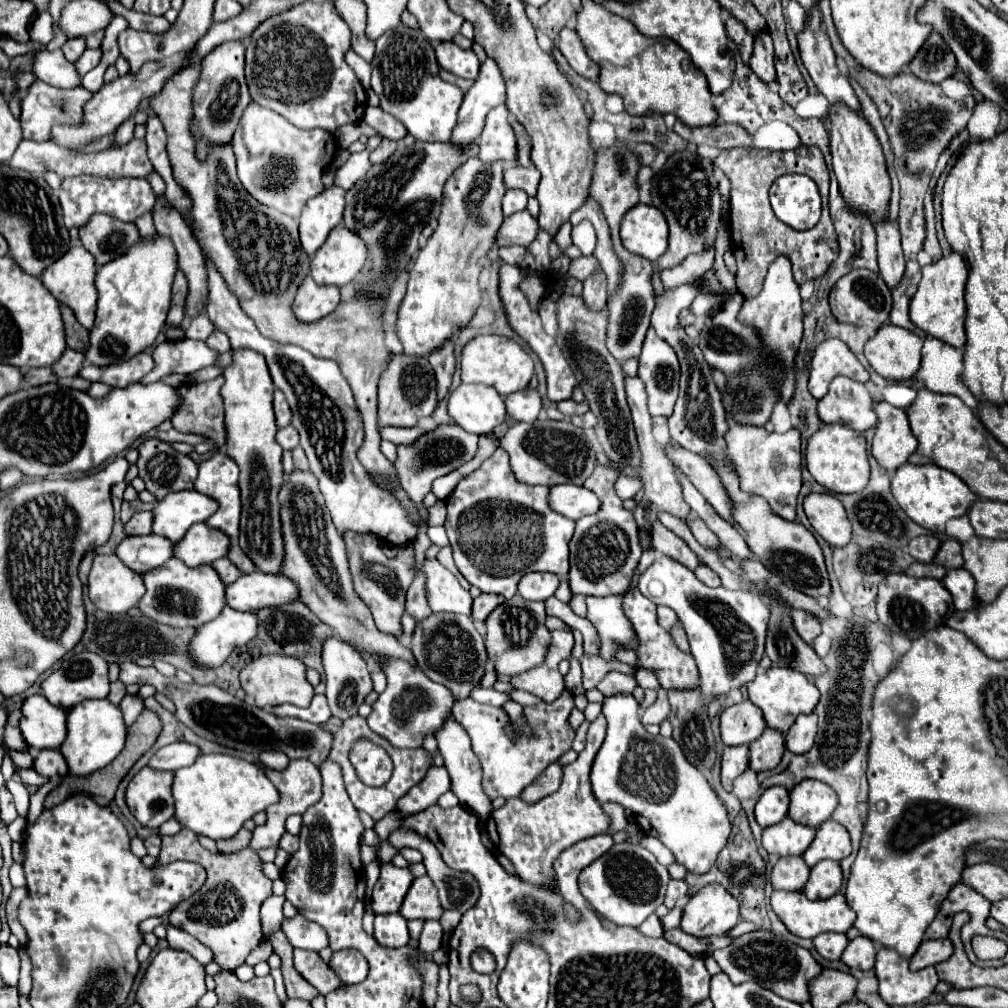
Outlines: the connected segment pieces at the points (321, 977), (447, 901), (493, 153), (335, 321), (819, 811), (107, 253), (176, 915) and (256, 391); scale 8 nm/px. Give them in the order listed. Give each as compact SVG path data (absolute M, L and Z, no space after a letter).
M294 950L294 966L320 994L328 994L342 986L338 976L328 968L328 964L318 956L318 952Z
M402 828L394 830L388 842L400 850L398 846L410 846L422 852L424 866L428 876L432 878L434 886L438 888L438 897L443 909L456 908L460 913L472 908L476 904L480 890L476 880L468 876L468 872L452 870L444 864L440 852L436 852L436 846L430 840L424 840L422 836L416 836L416 832L404 832Z
M498 106L486 116L484 130L478 138L478 158L486 162L506 160L516 164L516 138L506 118L506 106Z
M188 60L182 68L178 68L164 84L162 92L150 98L152 112L162 120L162 126L168 134L168 158L172 164L172 172L180 188L188 198L194 200L190 208L188 222L194 228L198 242L206 248L216 270L222 274L226 286L236 294L240 308L256 322L258 330L280 344L296 344L316 358L334 360L340 366L340 372L350 382L350 388L356 396L356 406L364 416L364 448L360 448L360 462L372 476L386 478L392 482L392 496L406 508L416 528L422 528L420 510L412 504L408 492L400 486L392 462L380 450L380 434L376 428L376 392L378 378L382 372L382 364L388 358L384 348L384 332L382 332L382 314L384 308L380 304L364 304L350 298L342 302L328 316L304 324L292 316L290 304L294 300L296 288L306 278L310 268L310 258L300 248L298 240L298 222L270 206L260 204L252 198L240 184L236 176L236 162L232 144L212 144L208 148L206 160L196 156L196 136L192 132L194 120L190 118L194 104L192 94L194 86L200 78L200 60Z
M802 780L790 790L788 816L804 826L818 828L836 808L836 792L820 780Z
M100 214L80 228L80 242L96 258L96 264L104 266L140 242L140 232L134 224Z
M182 828L176 836L164 836L156 866L164 866L177 860L198 862L206 868L208 880L204 890L184 900L170 912L170 924L186 930L204 946L214 952L214 962L222 970L234 970L244 964L246 956L262 942L260 930L260 904L272 894L272 880L260 870L260 858L250 848L236 854L212 854L200 846L198 836Z
M240 350L232 352L234 364L224 368L224 386L222 386L222 398L226 408L226 454L238 464L240 468L240 496L242 496L242 518L240 518L240 548L244 554L256 564L258 570L268 574L280 574L282 562L284 562L284 536L282 536L282 520L280 520L280 500L278 492L284 486L284 472L282 472L282 446L276 442L276 416L272 408L272 394L274 384L268 374L266 362L260 354L252 350Z

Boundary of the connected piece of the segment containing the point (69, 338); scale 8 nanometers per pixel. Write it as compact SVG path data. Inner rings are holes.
M60 304L60 312L64 320L64 330L66 330L66 346L72 350L84 352L84 348L88 346L88 330L74 318L74 312L68 306Z

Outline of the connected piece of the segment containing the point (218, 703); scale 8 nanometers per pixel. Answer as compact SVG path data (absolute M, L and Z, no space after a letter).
M134 662L120 664L120 680L124 684L152 684L158 692L168 696L176 704L176 718L186 724L198 736L212 740L226 748L236 750L268 750L280 748L288 758L308 758L316 766L320 766L326 756L328 748L332 746L332 732L324 732L320 726L312 722L304 722L300 718L280 718L274 716L270 710L250 706L236 696L224 692L222 688L214 686L200 686L200 684L182 684L178 678L162 676L154 666L142 668Z

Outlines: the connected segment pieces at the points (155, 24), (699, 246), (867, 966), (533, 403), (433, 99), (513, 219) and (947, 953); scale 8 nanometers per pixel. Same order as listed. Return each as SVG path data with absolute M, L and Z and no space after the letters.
M108 2L108 6L112 8L114 14L118 16L124 16L128 20L128 24L136 30L148 30L148 32L166 32L172 24L168 20L164 20L162 16L152 16L152 14L142 14L142 12L136 12L136 10L128 10L124 8L122 4L114 4L114 2Z
M692 144L668 156L662 170L652 178L652 204L664 212L670 226L668 250L660 256L660 260L656 260L660 270L674 268L680 260L684 260L684 256L702 252L708 244L714 244L722 208L714 162L710 158L702 158Z
M858 936L848 942L846 950L842 952L842 962L854 970L872 970L876 960L876 946L870 938Z
M524 388L520 392L514 392L504 402L506 402L508 416L514 418L516 422L532 422L538 418L538 414L542 410L540 394L532 388Z
M400 22L396 28L384 32L376 40L376 54L372 60L372 90L380 96L380 108L392 114L394 118L398 118L416 140L422 140L422 142L450 140L452 128L456 126L456 112L462 104L464 94L458 86L452 86L438 76L438 62L434 58L434 48L420 30L408 28Z
M528 210L516 212L508 218L504 218L498 234L496 234L496 246L528 246L538 232L538 222L528 214Z
M924 940L916 954L910 958L910 970L922 970L926 966L936 966L952 956L952 942L946 940Z

